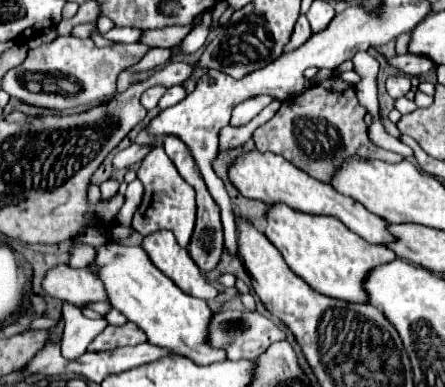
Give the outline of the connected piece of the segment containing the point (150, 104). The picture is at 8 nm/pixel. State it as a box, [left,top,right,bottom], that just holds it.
[142,85,166,109]

